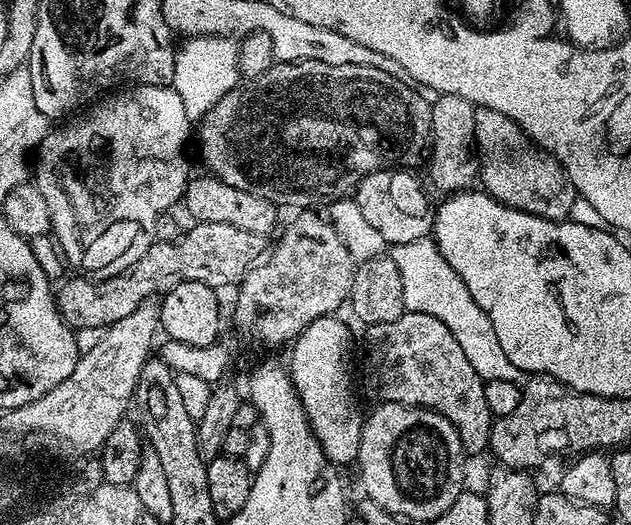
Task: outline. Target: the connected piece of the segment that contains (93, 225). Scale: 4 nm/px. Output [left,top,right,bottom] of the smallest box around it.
[34,85,190,281]

